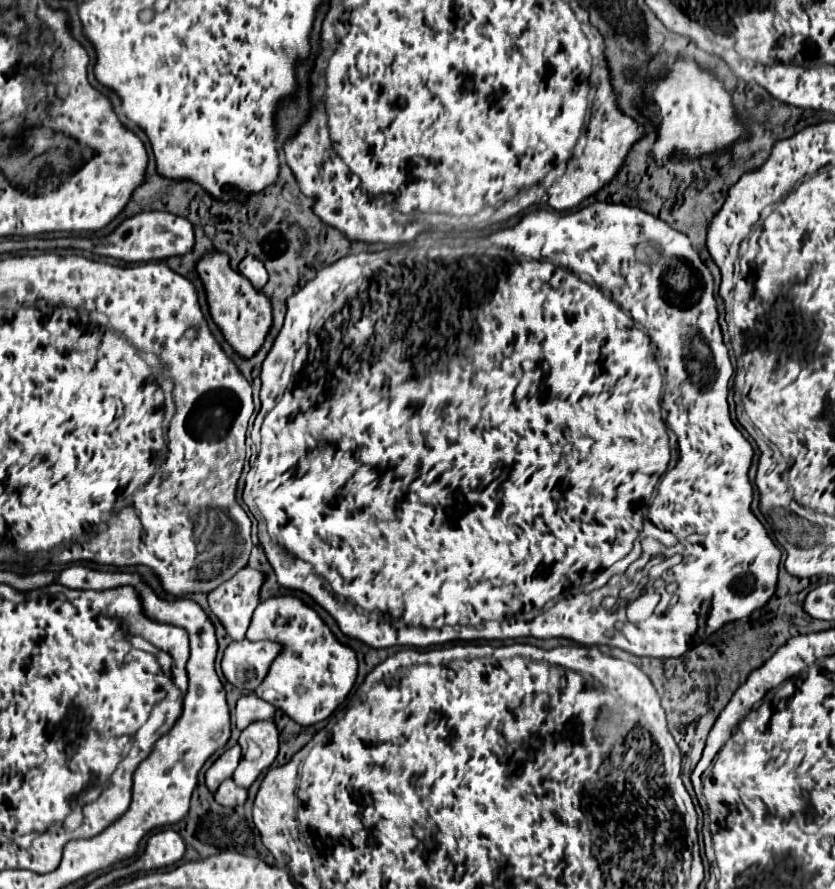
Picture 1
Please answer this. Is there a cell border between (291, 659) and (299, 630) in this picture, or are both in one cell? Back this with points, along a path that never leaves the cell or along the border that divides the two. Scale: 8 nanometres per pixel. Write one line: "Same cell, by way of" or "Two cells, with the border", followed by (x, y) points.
Same cell, by way of (291, 644)

